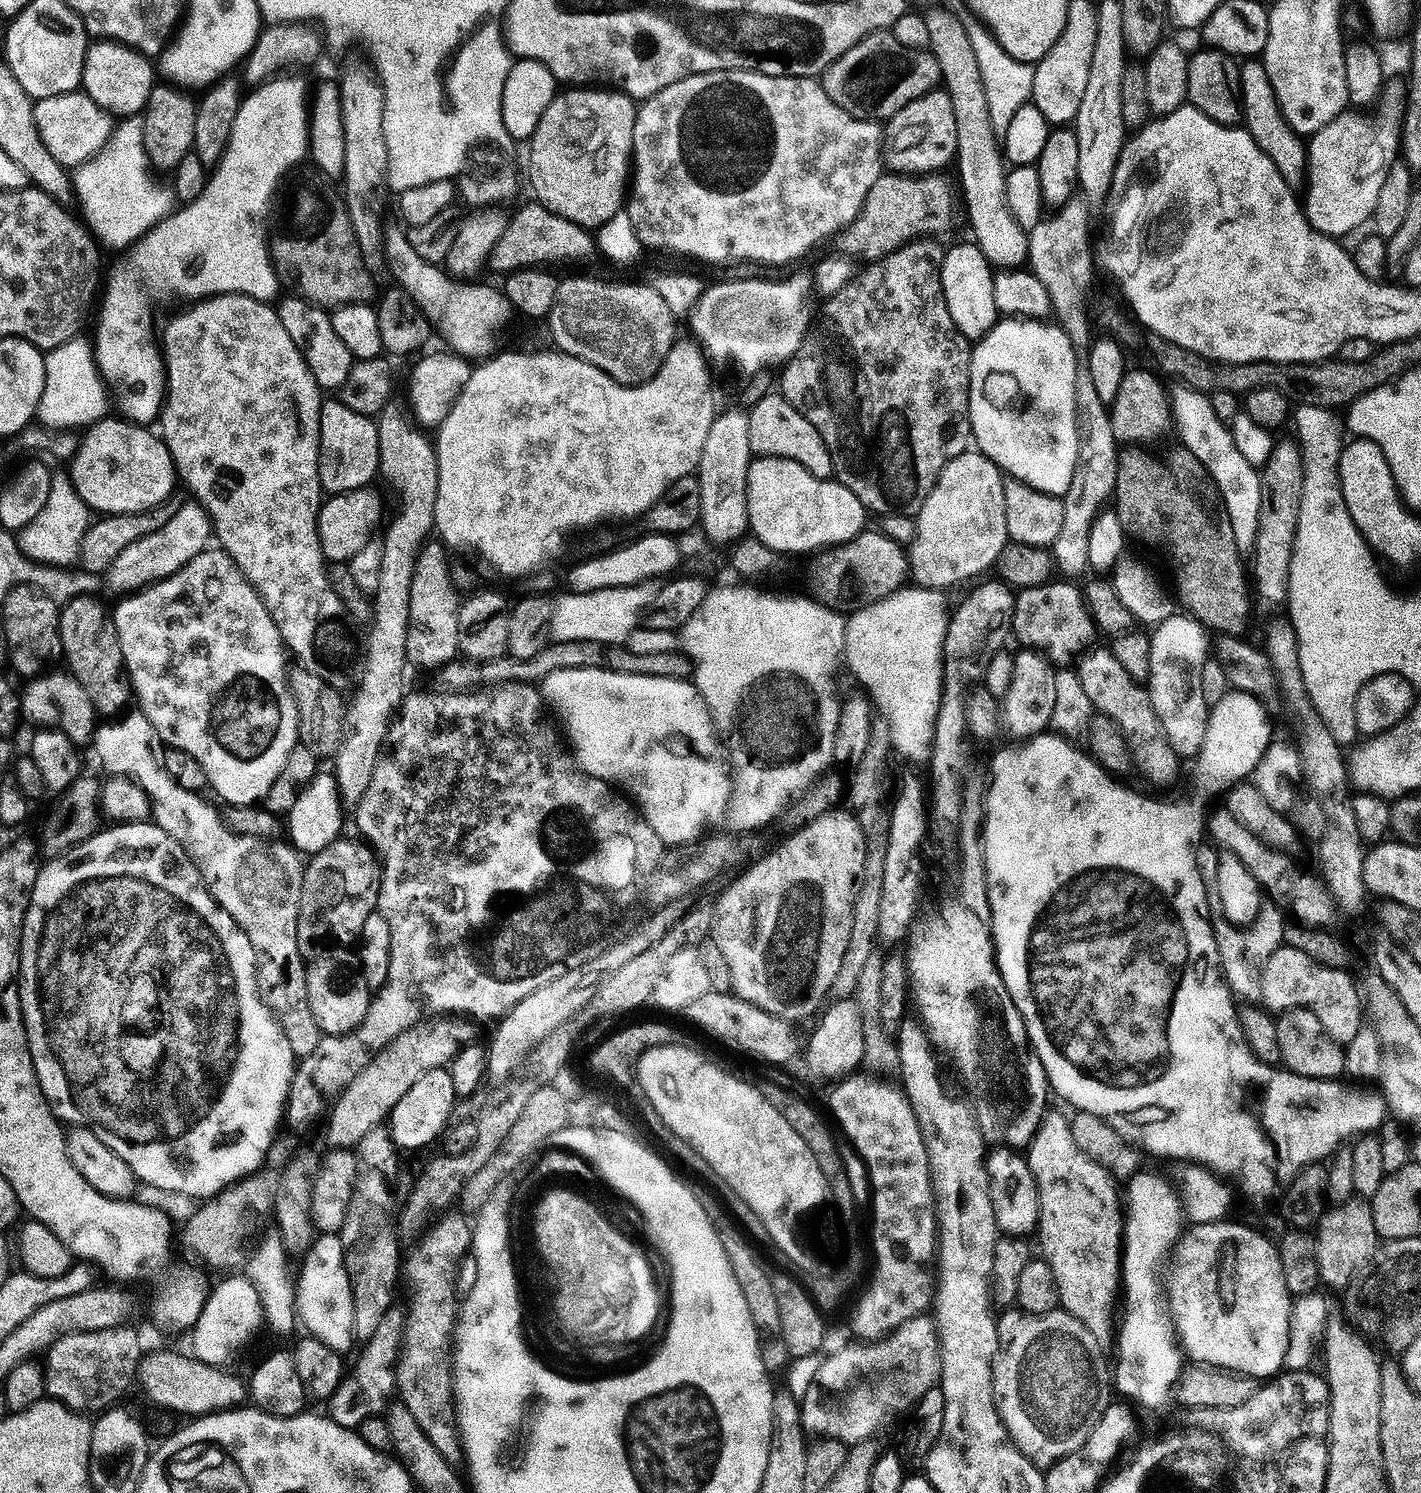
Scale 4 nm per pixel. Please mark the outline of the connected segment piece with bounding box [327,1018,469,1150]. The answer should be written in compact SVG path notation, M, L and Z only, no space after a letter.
M438 1018L403 1032L331 1107L327 1117L329 1149L356 1150L372 1131L385 1127L398 1102L410 1094L410 1089L425 1074L430 1074L430 1070L448 1068L469 1043L468 1028L464 1024L467 1023L460 1018Z

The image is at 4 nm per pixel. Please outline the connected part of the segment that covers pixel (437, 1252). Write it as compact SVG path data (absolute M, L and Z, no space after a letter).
M460 1210L449 1211L445 1216L448 1217L419 1237L420 1245L409 1256L407 1253L402 1264L403 1279L406 1284L408 1280L412 1291L412 1305L406 1308L407 1324L396 1370L396 1387L399 1403L414 1414L415 1421L442 1457L456 1466L462 1460L454 1371L454 1337L461 1309L458 1300L456 1304L456 1279L464 1255L472 1252L474 1224Z

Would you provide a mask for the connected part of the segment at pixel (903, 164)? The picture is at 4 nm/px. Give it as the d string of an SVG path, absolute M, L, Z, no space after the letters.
M937 90L910 102L906 110L898 113L894 119L887 121L884 128L884 163L893 173L902 176L923 176L940 174L947 164L951 165L958 150L958 118L954 118L954 102L950 102L947 91Z

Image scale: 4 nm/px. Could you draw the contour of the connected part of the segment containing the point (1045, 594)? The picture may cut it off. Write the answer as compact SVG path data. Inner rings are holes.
M1049 582L1037 588L1025 588L1015 597L1013 606L1013 620L1011 635L1014 640L1025 649L1033 652L1040 652L1053 666L1072 666L1077 663L1096 643L1098 629L1092 616L1088 613L1088 604L1084 600L1084 595L1079 587L1075 588L1075 583L1056 584Z

